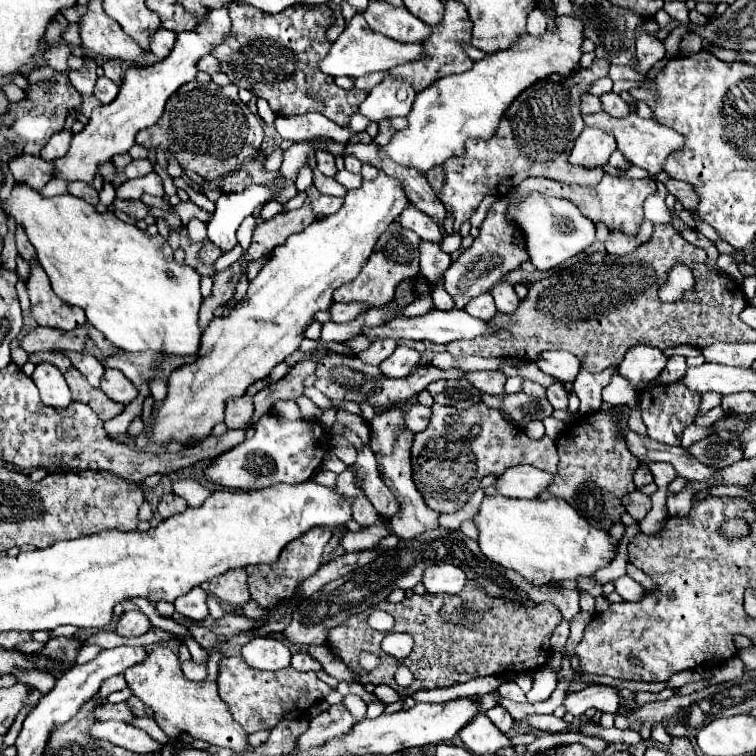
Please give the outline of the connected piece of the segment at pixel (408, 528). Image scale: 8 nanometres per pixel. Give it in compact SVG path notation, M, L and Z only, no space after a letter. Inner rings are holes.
M404 406L388 408L370 420L370 448L378 460L384 484L392 490L394 498L400 504L400 510L390 520L390 526L398 538L416 538L422 532L438 528L438 514L426 506L426 502L422 500L420 492L412 482L412 468L410 468L412 438L414 434L404 426Z

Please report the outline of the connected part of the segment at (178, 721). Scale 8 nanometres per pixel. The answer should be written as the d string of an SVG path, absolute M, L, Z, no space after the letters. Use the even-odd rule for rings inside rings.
M156 644L150 648L150 654L146 662L140 662L124 672L126 682L134 696L138 696L152 712L158 722L158 726L174 740L178 734L186 732L196 740L206 740L220 748L232 748L238 754L244 754L246 750L252 750L246 746L246 732L238 728L234 718L230 716L230 710L226 710L226 704L220 700L216 692L214 680L204 682L192 682L188 680L182 670L178 656L164 644Z

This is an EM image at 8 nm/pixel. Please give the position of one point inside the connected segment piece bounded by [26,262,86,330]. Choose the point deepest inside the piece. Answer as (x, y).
(47, 310)

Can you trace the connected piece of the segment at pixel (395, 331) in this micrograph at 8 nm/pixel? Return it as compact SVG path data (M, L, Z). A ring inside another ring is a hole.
M430 310L426 316L416 316L416 318L406 318L406 316L396 316L394 320L388 320L382 324L382 328L370 328L370 332L360 332L362 336L372 336L372 338L392 338L392 340L430 340L434 344L448 344L452 340L464 340L464 336L476 338L480 334L486 334L490 328L484 320L478 320L470 316L466 310Z

